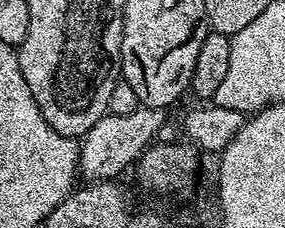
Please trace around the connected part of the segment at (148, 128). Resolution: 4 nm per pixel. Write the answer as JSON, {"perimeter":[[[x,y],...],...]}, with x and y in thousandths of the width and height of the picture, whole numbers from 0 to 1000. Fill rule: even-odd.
{"perimeter":[[[488,461],[477,491],[449,491],[449,509],[407,509],[375,491],[361,518],[337,526],[305,588],[288,592],[274,645],[274,754],[305,803],[382,798],[411,785],[442,741],[467,732],[509,658],[551,610],[554,588],[586,548],[586,487],[551,465]]]}

